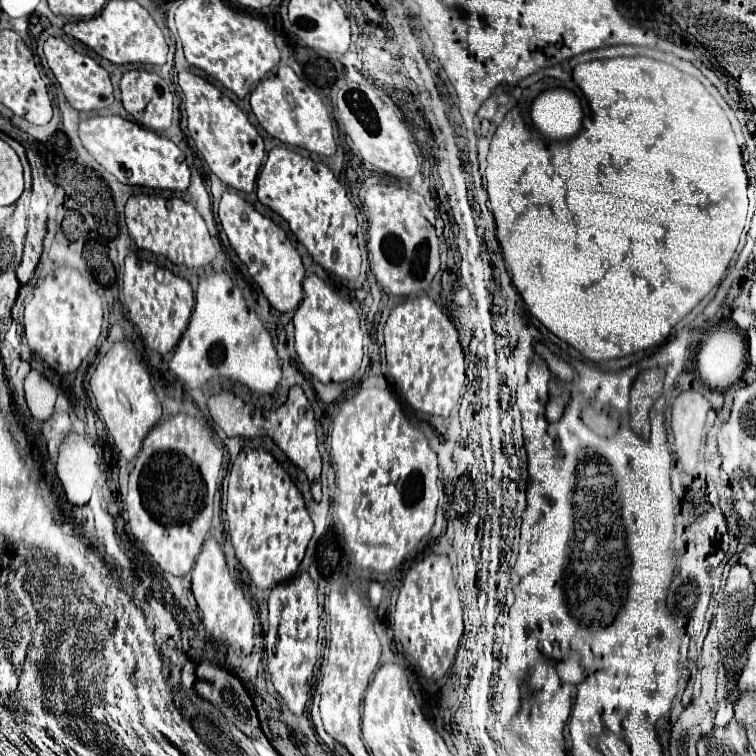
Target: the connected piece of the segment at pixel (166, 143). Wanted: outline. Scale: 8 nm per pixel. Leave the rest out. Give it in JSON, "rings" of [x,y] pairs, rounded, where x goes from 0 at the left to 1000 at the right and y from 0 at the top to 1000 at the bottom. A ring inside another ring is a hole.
{"rings":[[[127,153],[106,161],[106,185],[124,212],[164,243],[243,254],[251,243],[251,222],[243,201],[220,180],[212,180],[159,153]]]}

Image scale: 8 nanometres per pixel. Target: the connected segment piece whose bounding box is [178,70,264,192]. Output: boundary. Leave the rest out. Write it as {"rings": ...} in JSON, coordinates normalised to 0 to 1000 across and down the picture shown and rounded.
{"rings":[[[241,93],[235,98],[235,111],[243,122],[243,140],[249,151],[251,180],[259,196],[267,201],[270,212],[275,214],[278,225],[296,243],[320,254],[333,254],[347,212],[349,212],[347,180],[331,164],[325,151],[272,103],[254,98],[251,93]]]}

